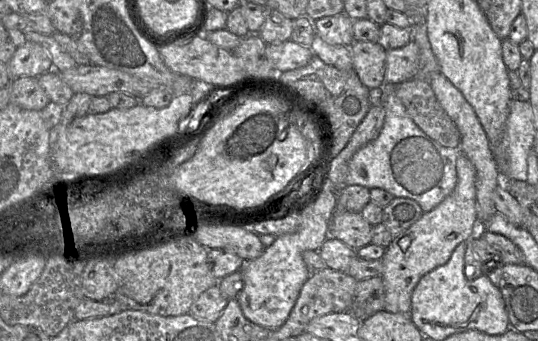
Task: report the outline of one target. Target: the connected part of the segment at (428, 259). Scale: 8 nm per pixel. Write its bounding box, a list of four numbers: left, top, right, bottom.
[381,155,478,314]

